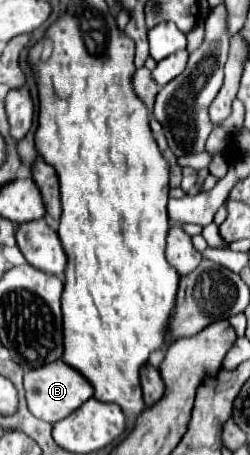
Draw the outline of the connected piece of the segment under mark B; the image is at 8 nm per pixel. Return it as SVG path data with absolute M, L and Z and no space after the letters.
M58 360L54 364L46 364L44 368L30 370L24 376L24 390L26 390L26 402L28 402L30 412L36 418L42 418L52 424L70 416L78 406L82 406L94 394L92 384L78 370L64 364L62 360Z

